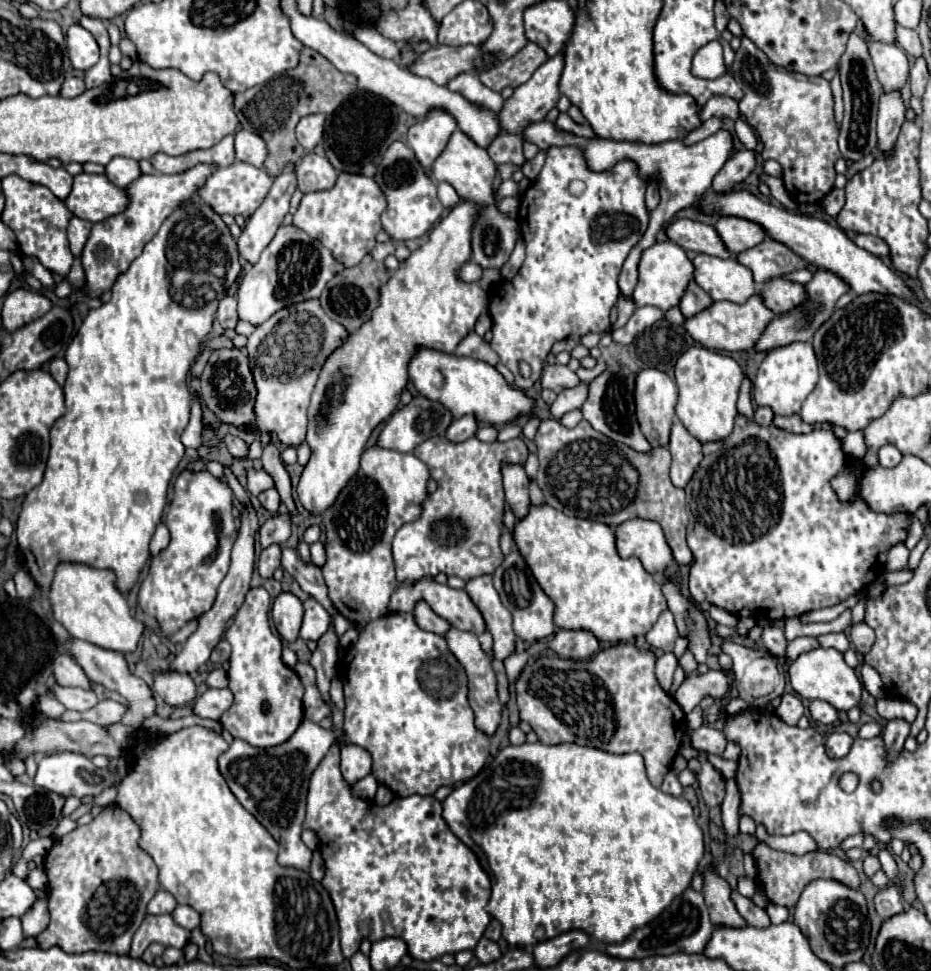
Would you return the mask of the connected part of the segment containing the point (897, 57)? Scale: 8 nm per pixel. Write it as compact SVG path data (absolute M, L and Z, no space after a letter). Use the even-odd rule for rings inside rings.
M874 41L868 45L872 63L876 67L878 81L884 85L886 91L902 89L908 77L908 59L906 53L898 45L888 45Z

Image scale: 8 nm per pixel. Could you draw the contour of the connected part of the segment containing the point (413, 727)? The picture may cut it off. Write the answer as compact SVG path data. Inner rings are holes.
M388 613L376 621L370 621L364 631L360 633L360 639L356 641L356 645L352 645L342 657L340 657L340 681L344 681L344 697L346 697L346 711L344 711L344 733L348 737L350 743L366 749L372 755L372 773L378 779L380 785L386 785L388 789L394 791L394 795L398 797L410 797L414 793L418 795L434 795L434 791L442 785L456 785L462 781L472 779L474 775L478 775L478 771L484 767L488 753L490 753L490 737L480 731L474 723L474 711L468 705L468 689L466 689L466 673L462 669L462 665L456 661L456 657L450 653L446 639L442 635L424 631L416 625L412 613Z

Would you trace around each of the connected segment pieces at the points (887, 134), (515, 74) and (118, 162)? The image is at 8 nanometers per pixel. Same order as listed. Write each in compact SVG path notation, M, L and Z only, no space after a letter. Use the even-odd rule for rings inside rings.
M884 93L880 97L878 113L878 151L888 151L898 139L900 127L904 123L906 105L902 93Z
M528 43L512 59L506 59L502 65L492 67L492 71L484 71L480 79L486 87L500 93L504 87L518 87L526 83L546 59L548 57L542 47L538 47L536 43Z
M114 157L108 165L106 165L106 173L108 181L112 181L116 187L128 187L134 179L140 177L140 167L138 161L126 159L126 157Z

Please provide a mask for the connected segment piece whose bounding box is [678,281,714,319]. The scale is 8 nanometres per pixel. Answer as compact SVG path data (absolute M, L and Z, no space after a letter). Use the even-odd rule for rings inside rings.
M690 281L690 285L688 285L678 307L680 307L682 315L688 319L688 317L694 317L696 313L708 309L708 305L712 305L712 303L714 303L712 297L708 297L708 293L704 293L694 281Z

